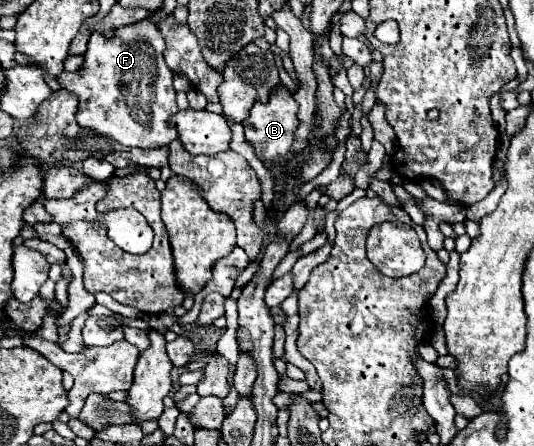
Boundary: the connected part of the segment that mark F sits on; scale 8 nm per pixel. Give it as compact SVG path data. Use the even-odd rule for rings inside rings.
M145 18L143 22L125 26L123 30L115 30L111 38L103 34L91 34L85 62L75 72L63 72L57 82L79 98L79 110L75 114L81 128L91 128L103 136L113 138L121 146L137 146L137 148L161 148L171 144L177 138L177 130L169 124L171 114L177 114L179 108L175 104L173 90L173 72L167 68L163 60L165 38L159 34L159 28Z

